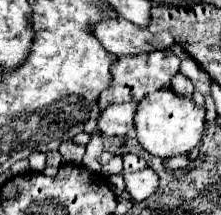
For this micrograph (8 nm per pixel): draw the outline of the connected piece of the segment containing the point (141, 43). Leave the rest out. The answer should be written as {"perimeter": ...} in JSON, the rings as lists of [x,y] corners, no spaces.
{"perimeter":[[[124,18],[118,20],[104,20],[94,28],[96,38],[102,46],[116,54],[116,56],[134,56],[134,54],[148,54],[156,50],[166,50],[174,44],[174,38],[168,32],[152,34],[126,22]]]}

